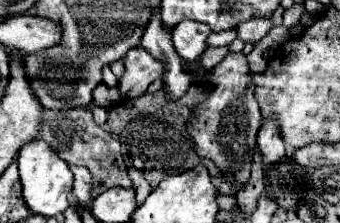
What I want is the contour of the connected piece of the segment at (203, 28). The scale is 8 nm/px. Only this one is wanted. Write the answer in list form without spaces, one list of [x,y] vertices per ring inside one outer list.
[[[181,20],[171,30],[171,34],[173,34],[173,44],[175,44],[177,54],[183,60],[193,62],[207,48],[207,36],[211,34],[211,28],[195,20]]]

